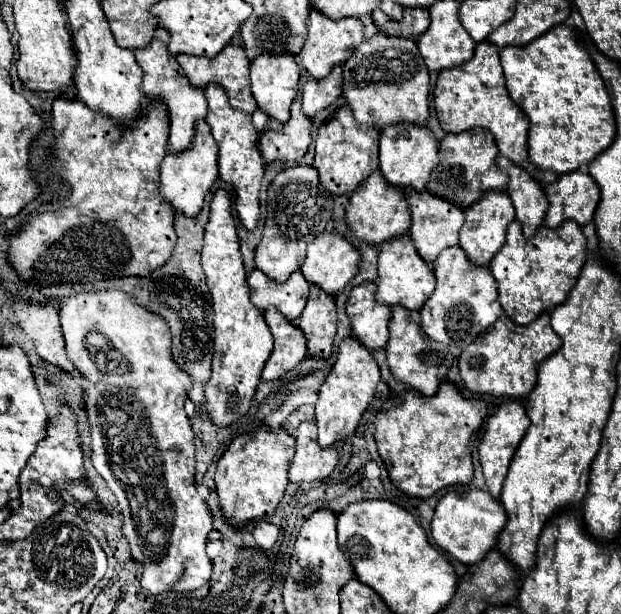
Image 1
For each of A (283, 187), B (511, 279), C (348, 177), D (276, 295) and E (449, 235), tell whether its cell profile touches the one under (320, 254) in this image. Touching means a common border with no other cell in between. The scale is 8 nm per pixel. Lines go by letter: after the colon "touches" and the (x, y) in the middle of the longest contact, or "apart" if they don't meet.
A: touches (309, 244)
B: apart
C: apart
D: touches (305, 276)
E: apart

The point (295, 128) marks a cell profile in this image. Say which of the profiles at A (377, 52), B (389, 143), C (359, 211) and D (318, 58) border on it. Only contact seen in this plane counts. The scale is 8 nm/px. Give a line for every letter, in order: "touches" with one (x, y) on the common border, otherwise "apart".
A: apart
B: apart
C: apart
D: apart

